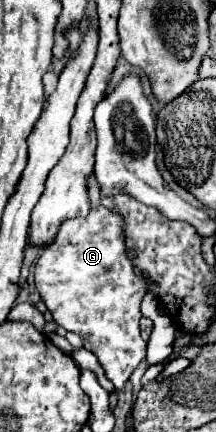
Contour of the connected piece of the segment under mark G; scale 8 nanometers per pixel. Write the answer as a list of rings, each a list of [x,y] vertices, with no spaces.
[[[91,208],[89,216],[85,218],[73,218],[61,224],[57,238],[45,248],[41,258],[35,266],[35,286],[47,304],[49,312],[53,314],[53,320],[57,326],[63,326],[65,330],[71,330],[81,336],[83,348],[93,352],[99,358],[99,364],[103,366],[107,378],[113,382],[117,390],[125,388],[125,382],[133,374],[133,370],[139,366],[141,360],[145,360],[147,344],[139,334],[139,320],[141,320],[141,298],[147,292],[147,284],[143,284],[143,276],[135,274],[133,264],[129,262],[125,254],[125,236],[123,236],[123,218],[105,208]]]

